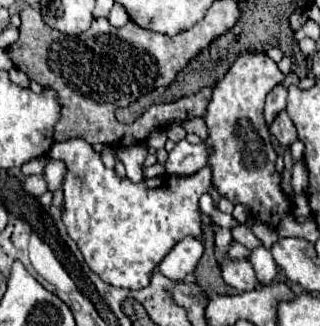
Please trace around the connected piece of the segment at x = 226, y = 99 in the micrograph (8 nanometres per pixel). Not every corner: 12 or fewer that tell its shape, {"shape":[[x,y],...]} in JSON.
{"shape":[[242,52],[214,86],[212,186],[278,226],[290,206],[262,110],[284,74]]}

